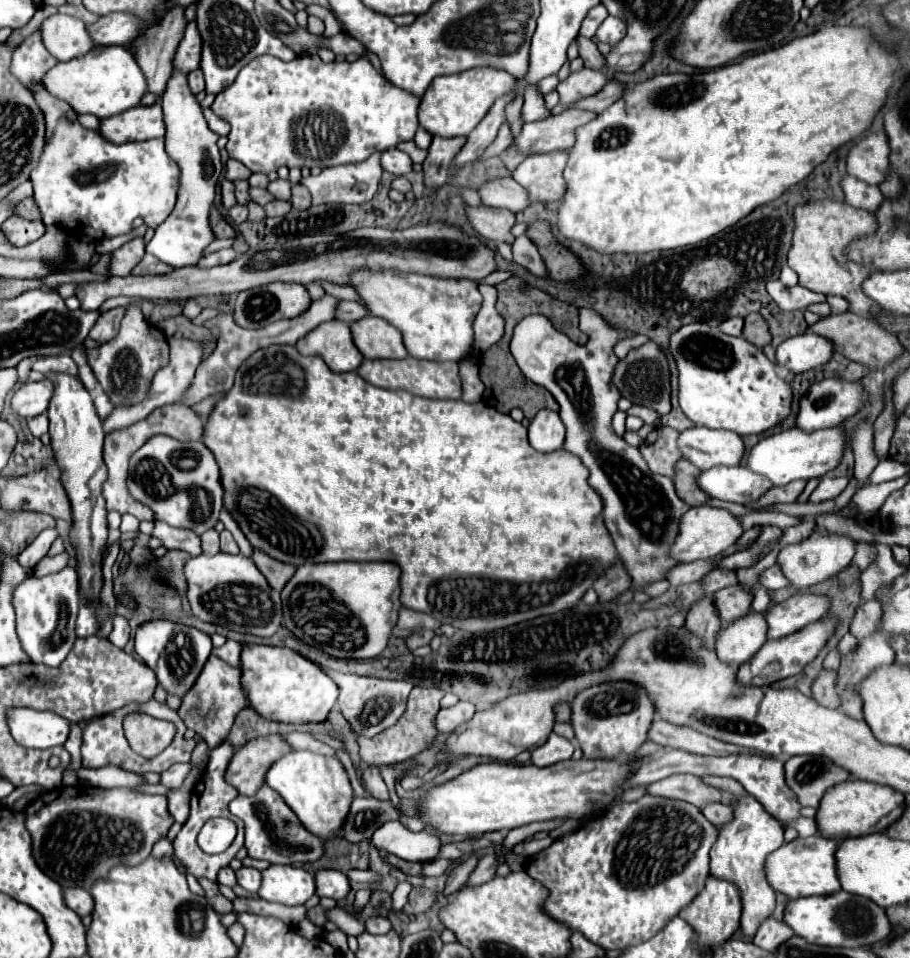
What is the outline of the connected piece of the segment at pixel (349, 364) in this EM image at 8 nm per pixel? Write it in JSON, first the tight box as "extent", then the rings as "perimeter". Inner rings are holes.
{"extent":[297,319,363,373],"perimeter":[[[339,319],[315,327],[297,341],[297,349],[303,355],[319,355],[335,373],[357,371],[363,363],[363,355],[353,343],[351,327]]]}

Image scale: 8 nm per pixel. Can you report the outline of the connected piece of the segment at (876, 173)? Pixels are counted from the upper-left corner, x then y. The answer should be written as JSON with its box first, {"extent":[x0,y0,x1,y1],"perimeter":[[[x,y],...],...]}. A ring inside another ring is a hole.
{"extent":[847,131,891,185],"perimeter":[[[869,131],[849,149],[847,173],[859,177],[861,181],[879,185],[887,173],[889,153],[891,149],[885,131]]]}

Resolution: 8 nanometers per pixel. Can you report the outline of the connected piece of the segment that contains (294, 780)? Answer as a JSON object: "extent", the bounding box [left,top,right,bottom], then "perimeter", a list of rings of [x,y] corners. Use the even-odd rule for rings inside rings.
{"extent":[265,751,353,839],"perimeter":[[[291,751],[271,765],[265,775],[265,785],[275,789],[303,825],[317,837],[329,839],[339,825],[353,801],[353,789],[343,763],[337,757],[317,755],[313,751]]]}

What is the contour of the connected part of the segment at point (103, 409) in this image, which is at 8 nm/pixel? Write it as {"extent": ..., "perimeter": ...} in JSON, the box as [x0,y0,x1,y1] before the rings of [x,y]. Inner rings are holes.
{"extent":[95,393,113,417],"perimeter":[[[101,393],[99,397],[95,397],[95,407],[97,407],[99,417],[107,417],[107,413],[113,409],[113,403],[105,393]]]}

